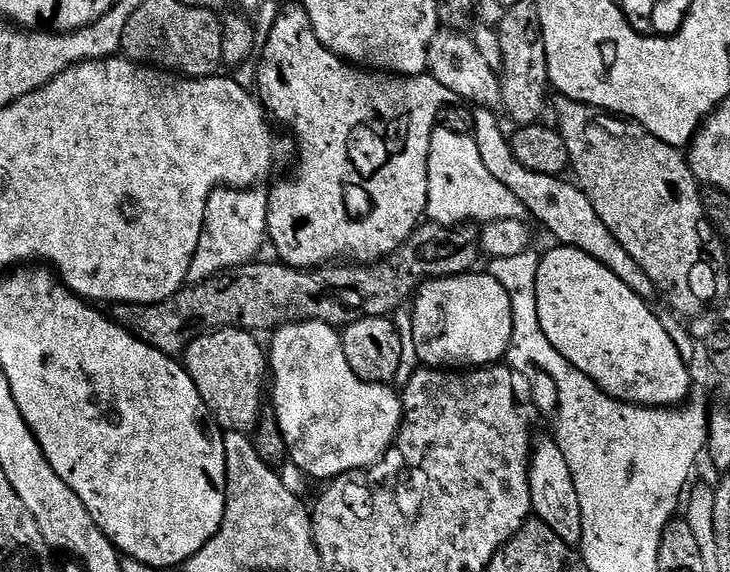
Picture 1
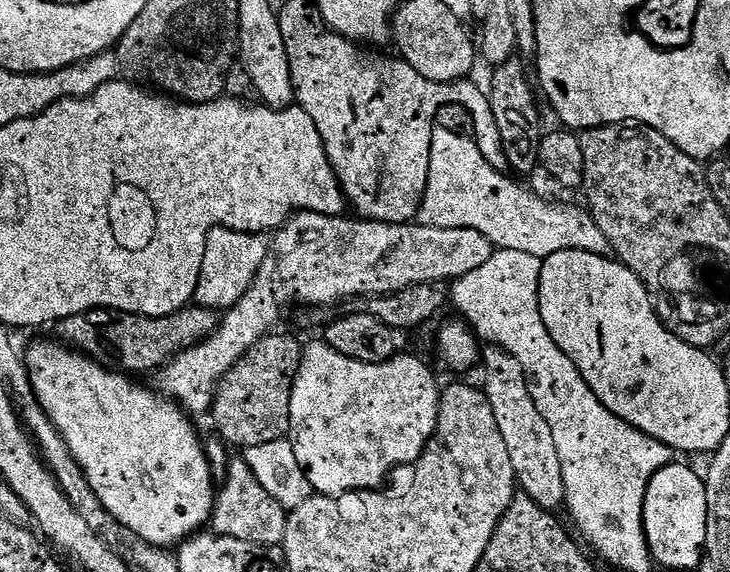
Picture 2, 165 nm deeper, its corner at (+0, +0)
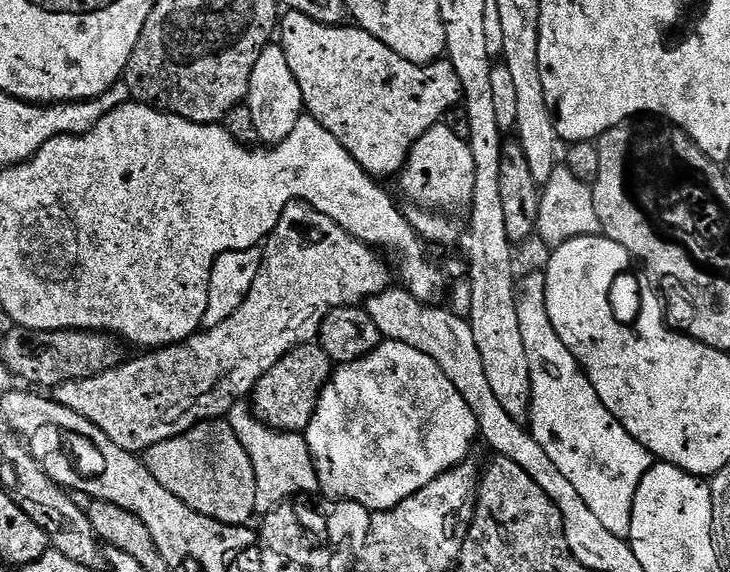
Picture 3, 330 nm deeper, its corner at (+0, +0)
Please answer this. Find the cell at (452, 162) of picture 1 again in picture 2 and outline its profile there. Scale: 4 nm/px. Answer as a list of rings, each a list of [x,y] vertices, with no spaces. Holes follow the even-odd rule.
[[[437,126],[432,132],[430,170],[426,194],[420,203],[419,223],[439,228],[478,230],[478,234],[486,234],[497,249],[522,250],[522,254],[534,254],[541,258],[562,250],[613,255],[606,234],[598,230],[587,207],[551,204],[538,193],[515,184],[511,178],[511,175],[496,171],[486,162],[472,138]]]

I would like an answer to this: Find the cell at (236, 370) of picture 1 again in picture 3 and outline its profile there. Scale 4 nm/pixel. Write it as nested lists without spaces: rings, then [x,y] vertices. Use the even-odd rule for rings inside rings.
[[[319,343],[299,344],[272,367],[256,383],[250,397],[250,407],[266,426],[279,432],[307,433],[310,418],[318,406],[318,398],[328,385],[334,371],[332,359],[322,350]]]

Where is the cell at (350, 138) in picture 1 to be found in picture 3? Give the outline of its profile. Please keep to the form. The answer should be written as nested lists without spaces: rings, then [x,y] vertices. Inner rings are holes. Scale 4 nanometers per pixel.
[[[288,10],[278,20],[278,43],[286,54],[286,62],[290,62],[290,70],[293,72],[294,78],[298,78],[298,90],[302,90],[302,98],[304,99],[307,115],[313,116],[322,127],[330,130],[330,134],[334,134],[334,138],[338,138],[338,142],[342,142],[342,146],[350,154],[350,158],[354,158],[354,162],[358,162],[358,166],[362,166],[362,170],[366,170],[369,176],[373,178],[384,178],[380,176],[394,175],[393,177],[395,177],[397,174],[403,173],[414,142],[418,142],[418,138],[422,138],[422,134],[429,132],[435,124],[441,123],[445,119],[444,115],[455,104],[457,107],[461,103],[462,97],[460,95],[458,74],[454,74],[454,66],[446,58],[438,59],[432,64],[415,64],[398,54],[394,54],[394,50],[390,50],[390,46],[378,42],[378,38],[374,38],[359,26],[348,27],[338,24],[314,22],[314,18],[306,18],[306,14]]]

